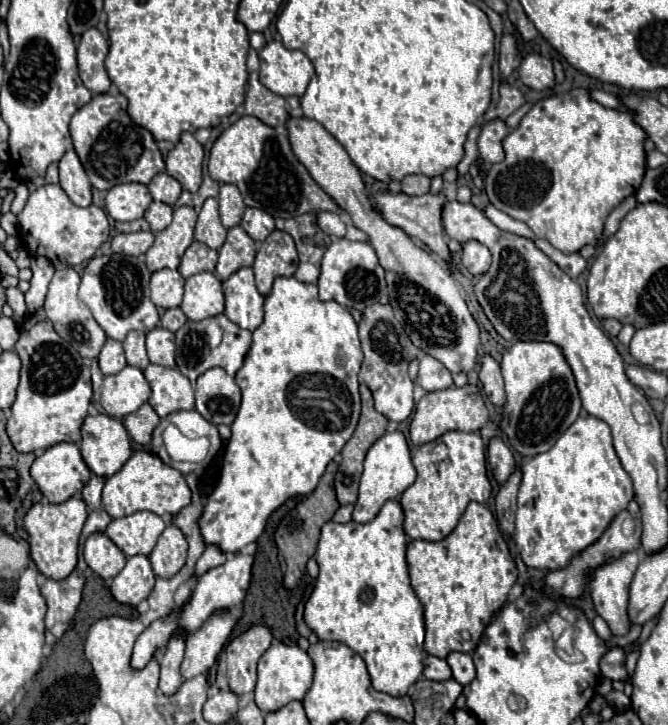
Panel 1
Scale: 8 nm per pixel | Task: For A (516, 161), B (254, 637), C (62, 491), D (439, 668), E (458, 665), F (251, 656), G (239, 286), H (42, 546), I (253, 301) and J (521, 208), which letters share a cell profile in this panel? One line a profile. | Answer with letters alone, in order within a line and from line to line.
A J
B F
C
D
E
G I
H

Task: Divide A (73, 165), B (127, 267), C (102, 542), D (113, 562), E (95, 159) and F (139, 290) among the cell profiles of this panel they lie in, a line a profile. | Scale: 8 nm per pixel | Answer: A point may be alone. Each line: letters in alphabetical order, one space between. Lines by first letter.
A
B F
C D
E

